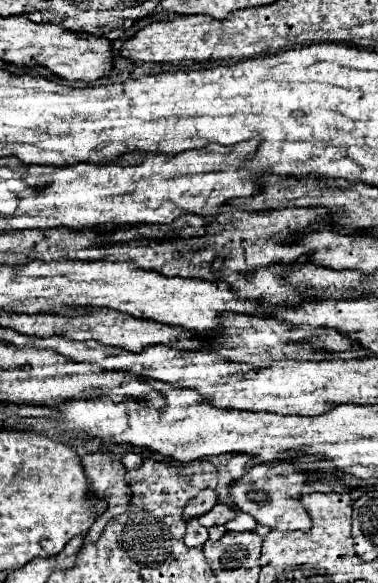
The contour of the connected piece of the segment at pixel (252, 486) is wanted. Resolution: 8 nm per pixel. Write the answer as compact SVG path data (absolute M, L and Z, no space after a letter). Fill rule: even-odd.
M267 465L253 467L231 487L231 499L235 501L235 505L243 513L249 513L251 517L255 517L259 525L267 525L279 531L299 529L307 533L311 529L311 517L305 513L305 507L299 501L305 485L305 475L295 467L287 475L269 475L265 471L267 471Z

